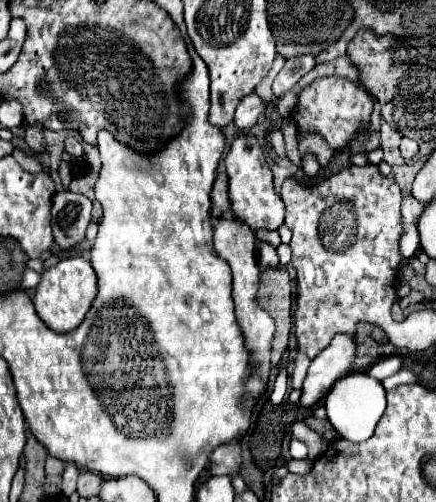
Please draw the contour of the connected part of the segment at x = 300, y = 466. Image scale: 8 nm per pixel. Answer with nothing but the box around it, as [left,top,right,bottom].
[286,458,312,474]

